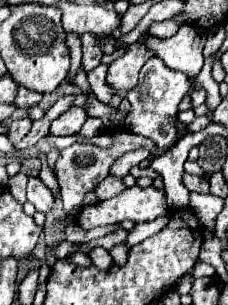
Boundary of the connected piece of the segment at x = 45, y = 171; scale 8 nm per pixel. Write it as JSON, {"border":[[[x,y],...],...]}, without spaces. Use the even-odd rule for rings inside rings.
{"border":[[[39,154],[39,158],[42,164],[39,177],[43,181],[43,183],[51,189],[53,195],[56,196],[59,192],[59,185],[56,177],[51,169],[48,167],[46,156],[44,154]]]}

